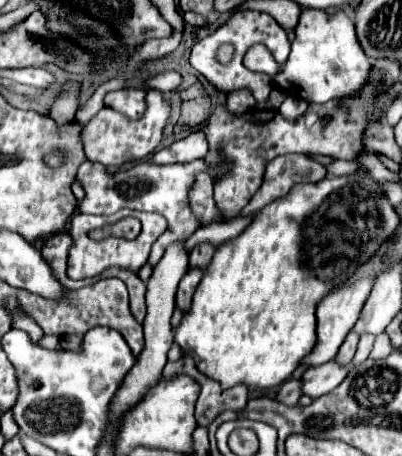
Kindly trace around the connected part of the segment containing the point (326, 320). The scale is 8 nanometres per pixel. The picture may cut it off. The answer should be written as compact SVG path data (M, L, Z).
M364 278L364 280L358 280L356 284L352 286L342 286L342 288L336 288L332 290L320 304L318 304L318 310L316 310L316 318L318 318L318 330L316 330L316 346L314 350L310 352L310 356L306 356L302 362L306 366L320 366L324 362L330 362L334 360L338 348L342 346L346 334L352 330L352 326L356 324L358 316L360 316L360 310L366 302L366 296L370 294L370 288L374 284L374 278Z

